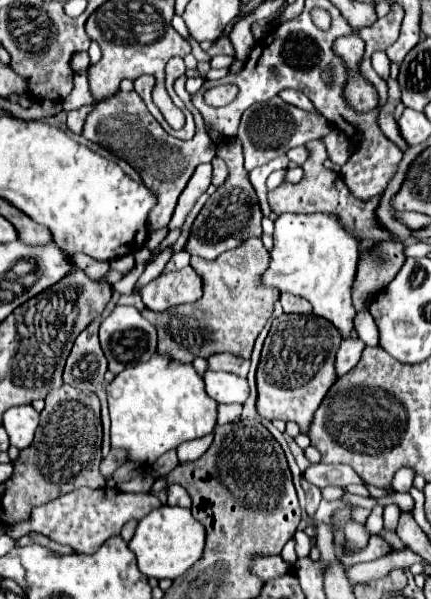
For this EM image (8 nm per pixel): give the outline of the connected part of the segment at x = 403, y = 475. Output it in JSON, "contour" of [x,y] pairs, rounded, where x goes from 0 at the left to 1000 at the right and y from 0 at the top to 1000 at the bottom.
{"contour":[[[935,780],[935,783],[926,783],[926,786],[916,790],[907,813],[912,813],[916,820],[940,823],[940,820],[949,820],[949,816],[954,816],[954,810],[958,810],[958,796],[963,796],[963,786],[958,786],[958,783]]]}

